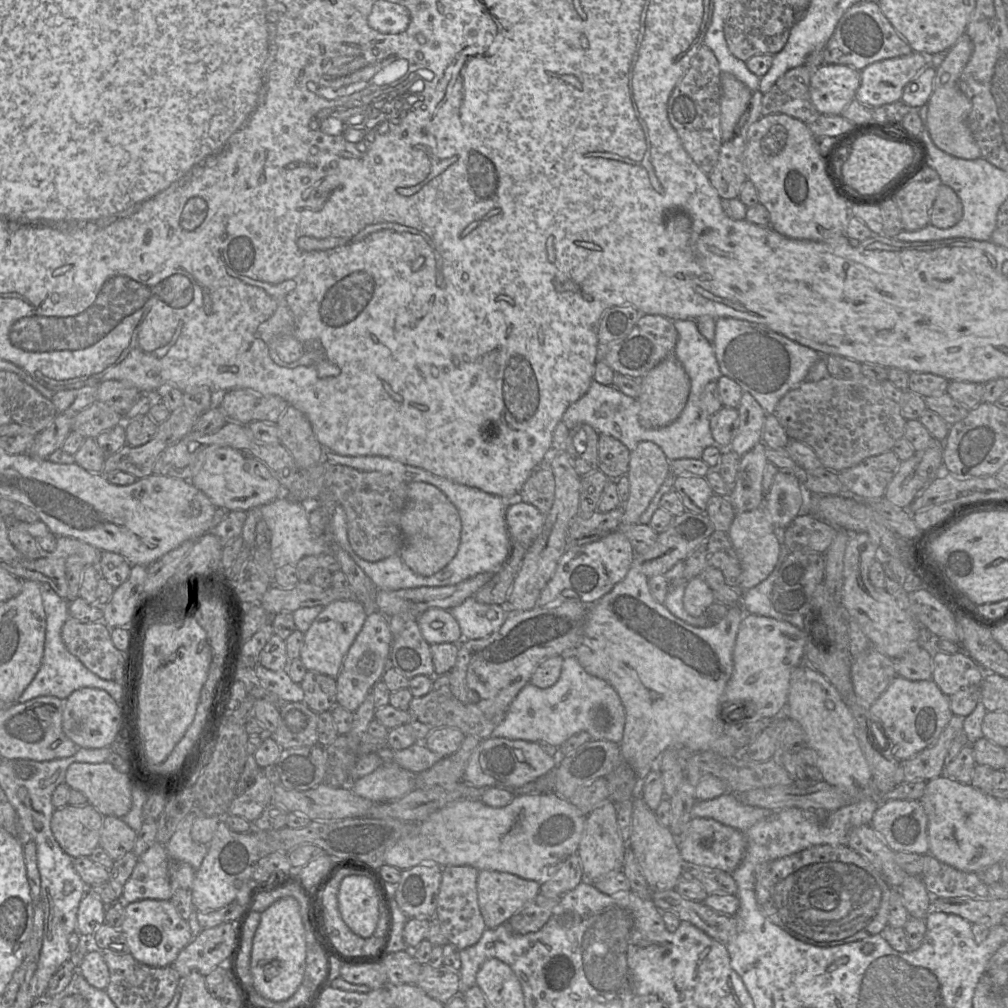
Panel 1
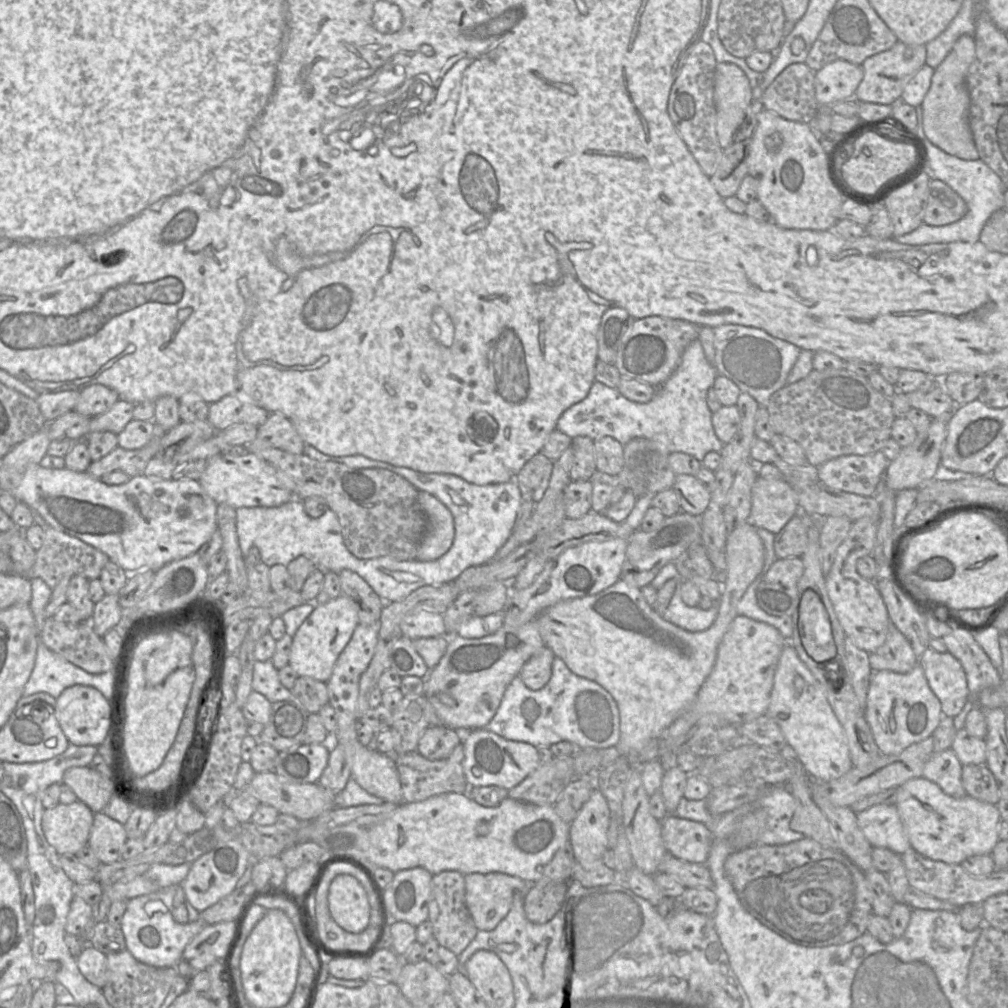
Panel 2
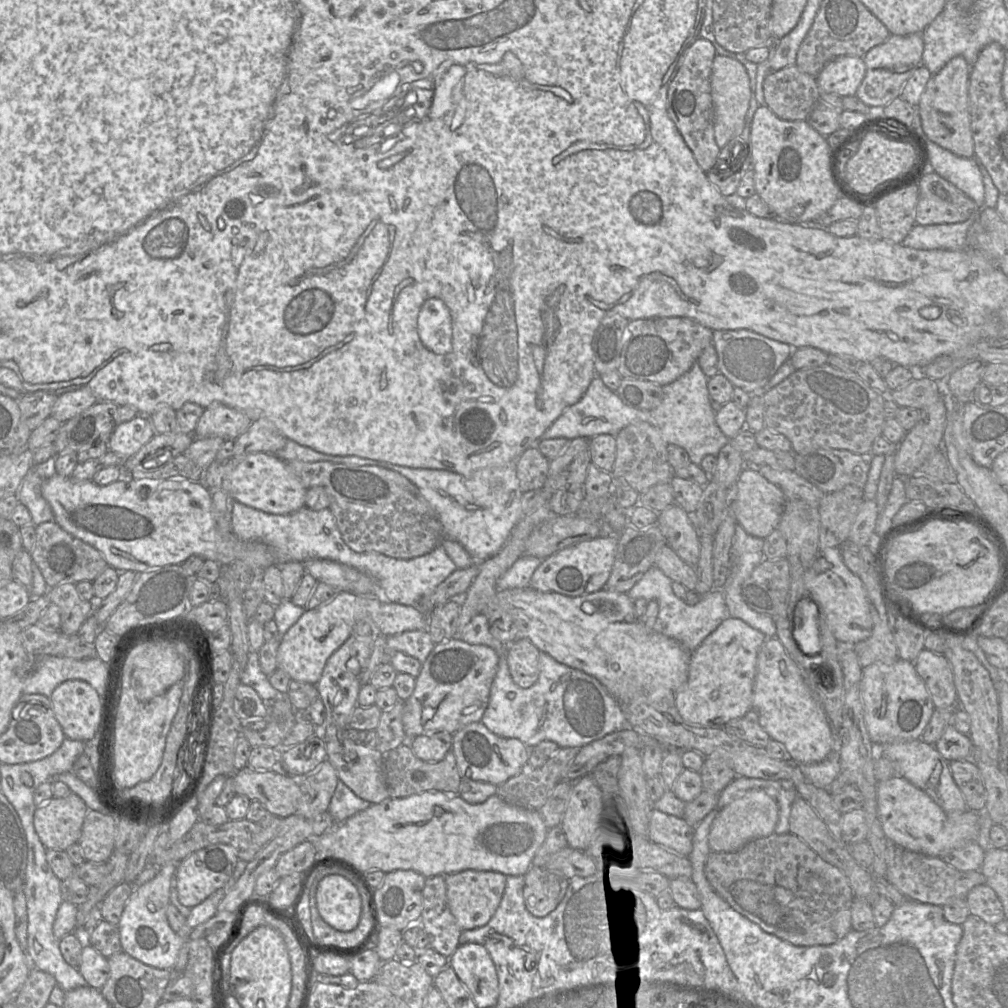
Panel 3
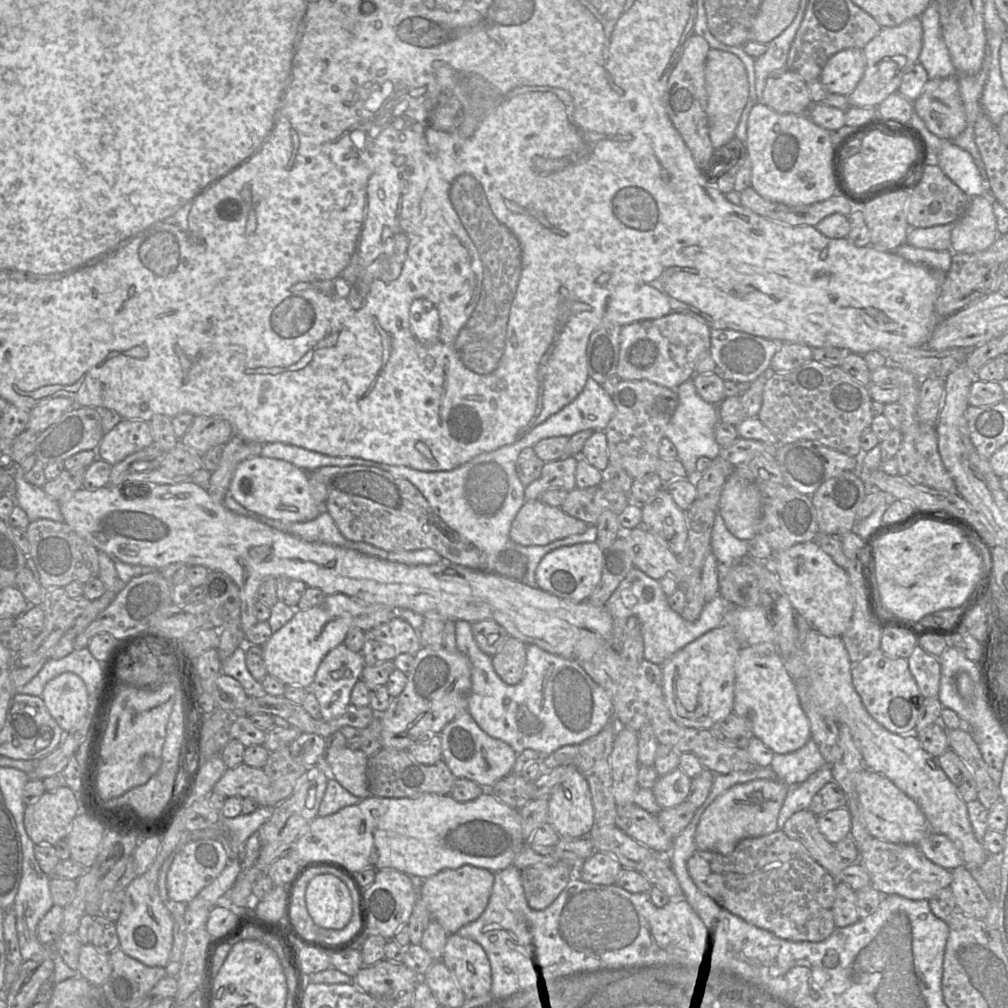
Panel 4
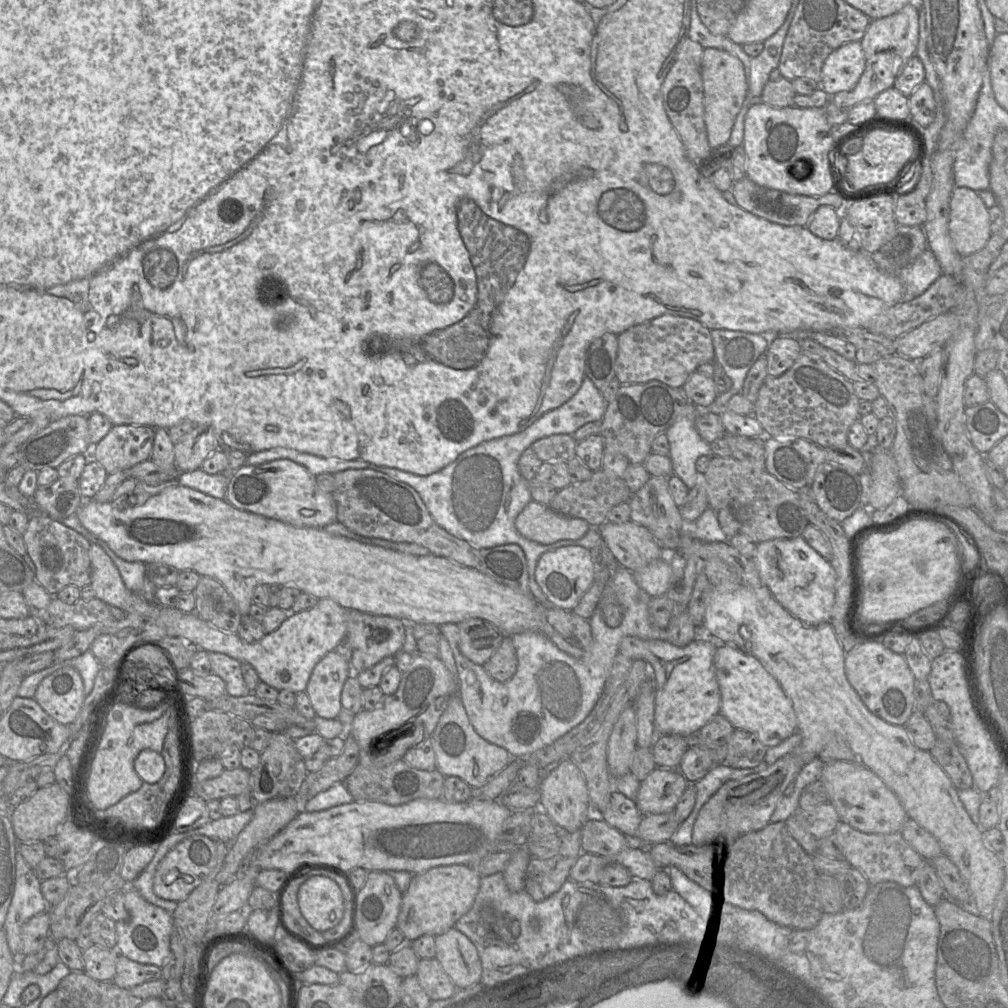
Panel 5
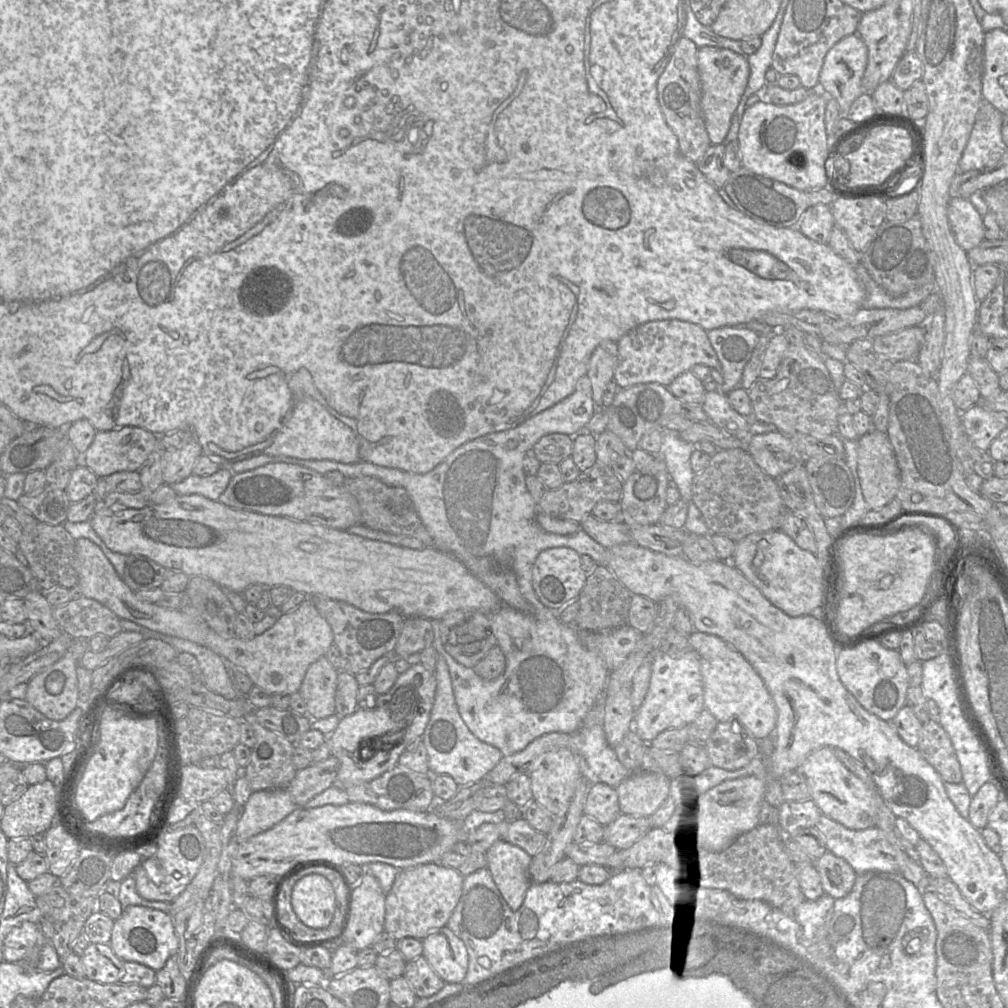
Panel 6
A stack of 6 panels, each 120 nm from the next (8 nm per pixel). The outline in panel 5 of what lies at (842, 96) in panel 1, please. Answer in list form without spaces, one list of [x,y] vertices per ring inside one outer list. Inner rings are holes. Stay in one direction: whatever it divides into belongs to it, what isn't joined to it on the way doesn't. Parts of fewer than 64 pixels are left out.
[[[852,41],[835,49],[825,60],[821,88],[830,96],[855,88],[865,70],[865,54],[860,41]]]

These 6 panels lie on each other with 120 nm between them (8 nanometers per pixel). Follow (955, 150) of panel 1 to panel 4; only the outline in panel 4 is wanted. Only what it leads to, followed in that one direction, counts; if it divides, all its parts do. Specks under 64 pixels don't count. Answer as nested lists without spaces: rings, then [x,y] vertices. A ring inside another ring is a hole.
[[[958,75],[929,79],[913,107],[927,129],[941,139],[952,140],[967,126]]]

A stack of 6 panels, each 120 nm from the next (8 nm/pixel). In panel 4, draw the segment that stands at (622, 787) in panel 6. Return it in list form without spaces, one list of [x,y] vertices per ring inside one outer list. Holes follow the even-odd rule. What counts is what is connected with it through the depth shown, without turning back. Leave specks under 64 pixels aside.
[[[681,768],[659,776],[652,793],[657,804],[662,808],[673,808],[683,803],[688,796],[692,779]]]

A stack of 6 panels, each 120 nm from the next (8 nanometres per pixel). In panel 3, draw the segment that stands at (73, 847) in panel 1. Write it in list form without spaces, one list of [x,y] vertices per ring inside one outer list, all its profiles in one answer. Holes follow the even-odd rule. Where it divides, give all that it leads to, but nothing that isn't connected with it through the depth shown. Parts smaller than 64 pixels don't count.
[[[73,792],[62,798],[52,797],[37,806],[33,819],[34,828],[46,849],[66,851],[68,847],[78,843],[87,812],[88,807],[84,801]]]

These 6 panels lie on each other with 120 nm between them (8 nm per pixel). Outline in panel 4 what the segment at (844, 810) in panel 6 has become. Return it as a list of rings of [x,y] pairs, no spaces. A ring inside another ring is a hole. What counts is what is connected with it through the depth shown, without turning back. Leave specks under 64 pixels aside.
[[[866,768],[857,775],[856,790],[864,826],[872,837],[891,843],[917,845],[931,832],[916,802],[886,776]]]

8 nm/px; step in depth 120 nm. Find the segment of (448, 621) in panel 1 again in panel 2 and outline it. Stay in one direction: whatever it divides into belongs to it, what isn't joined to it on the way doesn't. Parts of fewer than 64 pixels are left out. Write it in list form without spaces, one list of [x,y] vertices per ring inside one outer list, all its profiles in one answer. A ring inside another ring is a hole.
[[[413,611],[401,623],[401,632],[412,640],[446,635],[443,615],[427,611]]]

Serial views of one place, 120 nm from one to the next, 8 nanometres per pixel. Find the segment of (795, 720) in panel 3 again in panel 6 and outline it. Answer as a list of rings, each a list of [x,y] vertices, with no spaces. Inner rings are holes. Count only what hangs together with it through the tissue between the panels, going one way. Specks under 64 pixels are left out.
[[[698,631],[689,635],[689,645],[700,656],[704,708],[718,722],[740,722],[756,740],[773,735],[777,721],[775,702],[763,679],[745,657],[720,637]]]

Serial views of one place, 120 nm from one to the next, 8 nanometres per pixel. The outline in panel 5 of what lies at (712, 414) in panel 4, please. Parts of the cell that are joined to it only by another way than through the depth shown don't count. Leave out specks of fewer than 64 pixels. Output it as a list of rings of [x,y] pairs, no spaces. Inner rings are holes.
[[[689,403],[684,413],[681,414],[672,426],[663,433],[667,436],[669,442],[669,455],[673,466],[673,475],[679,477],[687,488],[692,489],[698,481],[698,472],[696,471],[696,461],[701,456],[713,457],[710,444],[703,440],[695,428],[695,420],[700,415],[699,407]]]

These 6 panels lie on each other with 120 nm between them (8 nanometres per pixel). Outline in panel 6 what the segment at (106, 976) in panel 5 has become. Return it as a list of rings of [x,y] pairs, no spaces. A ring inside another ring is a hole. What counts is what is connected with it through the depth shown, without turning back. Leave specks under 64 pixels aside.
[[[89,943],[80,957],[86,978],[103,984],[120,981],[125,961],[114,953],[110,944]]]

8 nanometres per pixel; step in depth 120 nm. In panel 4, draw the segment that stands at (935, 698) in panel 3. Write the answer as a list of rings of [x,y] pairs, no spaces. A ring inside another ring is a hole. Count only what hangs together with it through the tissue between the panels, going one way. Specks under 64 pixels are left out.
[[[916,645],[907,660],[909,670],[922,697],[937,697],[941,677],[938,657],[927,653],[921,646]]]

